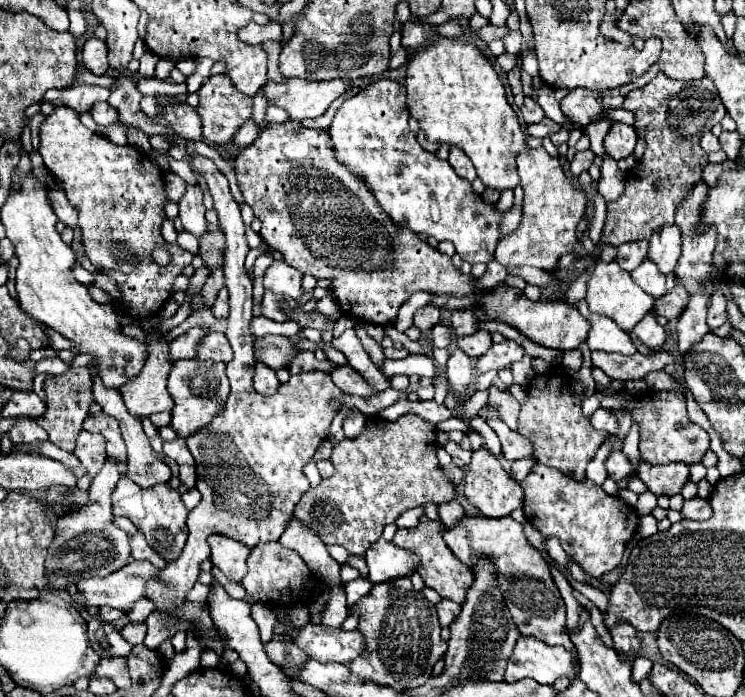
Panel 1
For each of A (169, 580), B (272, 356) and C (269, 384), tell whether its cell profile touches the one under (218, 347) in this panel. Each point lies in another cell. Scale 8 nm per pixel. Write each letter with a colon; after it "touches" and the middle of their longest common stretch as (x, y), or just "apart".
A: touches (230, 347)
B: apart
C: apart

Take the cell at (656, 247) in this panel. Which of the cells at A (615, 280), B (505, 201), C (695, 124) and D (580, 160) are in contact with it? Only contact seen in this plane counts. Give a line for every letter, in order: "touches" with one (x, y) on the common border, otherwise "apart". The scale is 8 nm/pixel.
A: apart
B: apart
C: touches (660, 230)
D: apart

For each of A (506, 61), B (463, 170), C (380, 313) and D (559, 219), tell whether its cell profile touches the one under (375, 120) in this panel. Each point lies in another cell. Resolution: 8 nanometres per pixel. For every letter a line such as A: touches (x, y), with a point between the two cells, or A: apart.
A: apart
B: touches (456, 172)
C: touches (368, 187)
D: touches (495, 247)

